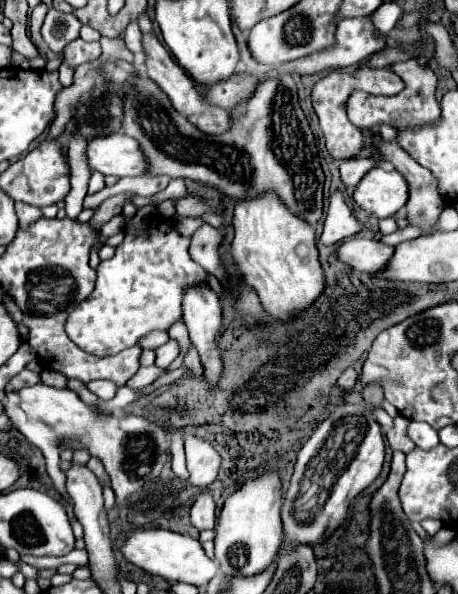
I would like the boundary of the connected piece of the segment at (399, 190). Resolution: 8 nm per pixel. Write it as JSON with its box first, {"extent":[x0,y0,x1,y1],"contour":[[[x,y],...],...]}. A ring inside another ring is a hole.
{"extent":[354,167,408,219],"contour":[[[390,167],[370,169],[356,185],[354,201],[366,213],[386,219],[396,215],[408,201],[408,183]]]}

